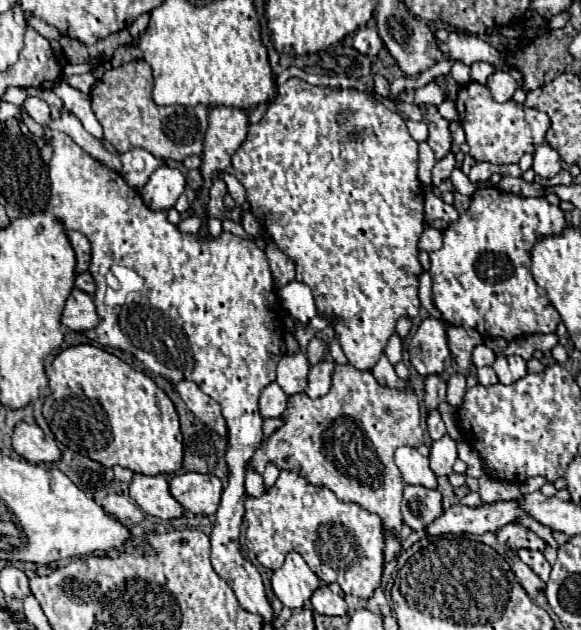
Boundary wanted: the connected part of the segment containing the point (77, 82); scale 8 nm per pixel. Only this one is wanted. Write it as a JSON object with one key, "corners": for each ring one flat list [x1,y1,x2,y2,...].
{"corners":[[85,73,85,75,73,75,73,77,67,77,65,81,67,81,71,87,83,91,85,95,89,95,91,89,93,89,93,85,95,85,95,77,93,77,91,73]]}

